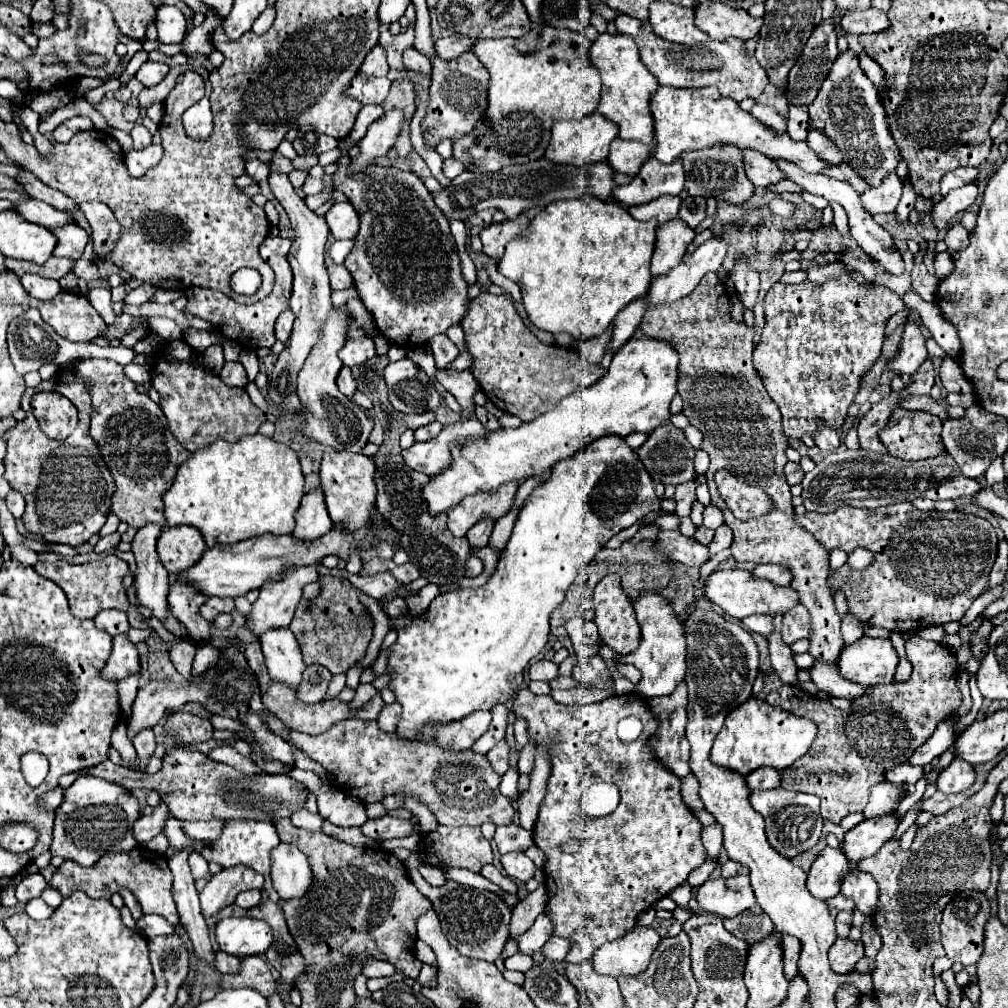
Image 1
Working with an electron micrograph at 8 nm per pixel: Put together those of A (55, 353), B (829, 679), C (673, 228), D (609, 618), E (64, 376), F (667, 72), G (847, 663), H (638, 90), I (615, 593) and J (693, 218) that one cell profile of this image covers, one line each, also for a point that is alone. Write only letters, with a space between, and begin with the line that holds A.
A
B
C
D I
E
F
G
H
J

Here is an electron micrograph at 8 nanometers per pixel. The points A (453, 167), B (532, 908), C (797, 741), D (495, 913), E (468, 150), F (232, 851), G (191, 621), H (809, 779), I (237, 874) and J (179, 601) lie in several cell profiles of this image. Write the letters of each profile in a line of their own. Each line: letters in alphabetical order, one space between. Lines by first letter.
A
B
C
D
E
F
G J
H
I

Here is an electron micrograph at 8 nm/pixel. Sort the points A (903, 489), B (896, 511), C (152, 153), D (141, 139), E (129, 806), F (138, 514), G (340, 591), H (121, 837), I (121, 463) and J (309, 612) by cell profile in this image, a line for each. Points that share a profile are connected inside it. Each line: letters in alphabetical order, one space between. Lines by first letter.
A
B
C
D
E H
F I
G J

